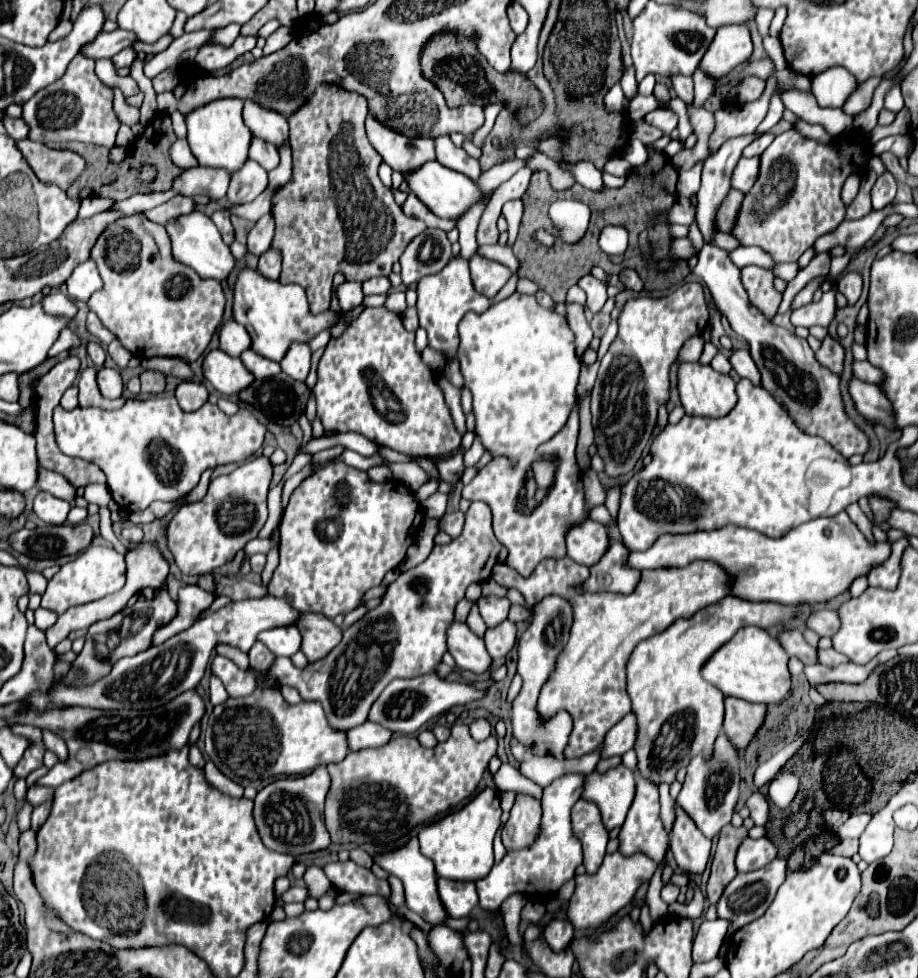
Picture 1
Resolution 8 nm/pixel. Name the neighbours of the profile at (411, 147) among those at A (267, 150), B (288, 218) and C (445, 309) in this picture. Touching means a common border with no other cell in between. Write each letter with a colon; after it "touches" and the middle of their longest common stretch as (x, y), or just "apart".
A: apart
B: touches (369, 141)
C: apart

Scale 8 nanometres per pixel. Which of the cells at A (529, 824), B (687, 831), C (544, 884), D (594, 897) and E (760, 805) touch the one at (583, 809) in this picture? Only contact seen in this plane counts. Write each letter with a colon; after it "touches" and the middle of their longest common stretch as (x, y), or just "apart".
A: apart
B: apart
C: touches (573, 831)
D: touches (598, 868)
E: apart

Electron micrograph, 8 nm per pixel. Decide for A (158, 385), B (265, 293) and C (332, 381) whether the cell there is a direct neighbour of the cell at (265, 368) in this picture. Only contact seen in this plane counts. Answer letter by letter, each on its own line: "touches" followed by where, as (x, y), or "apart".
A: apart
B: touches (263, 355)
C: apart

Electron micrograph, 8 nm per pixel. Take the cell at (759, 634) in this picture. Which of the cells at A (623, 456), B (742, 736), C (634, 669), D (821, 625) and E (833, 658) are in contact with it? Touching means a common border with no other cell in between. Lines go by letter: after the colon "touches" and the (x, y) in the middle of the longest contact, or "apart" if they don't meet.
A: apart
B: touches (746, 700)
C: touches (717, 650)
D: apart
E: apart

